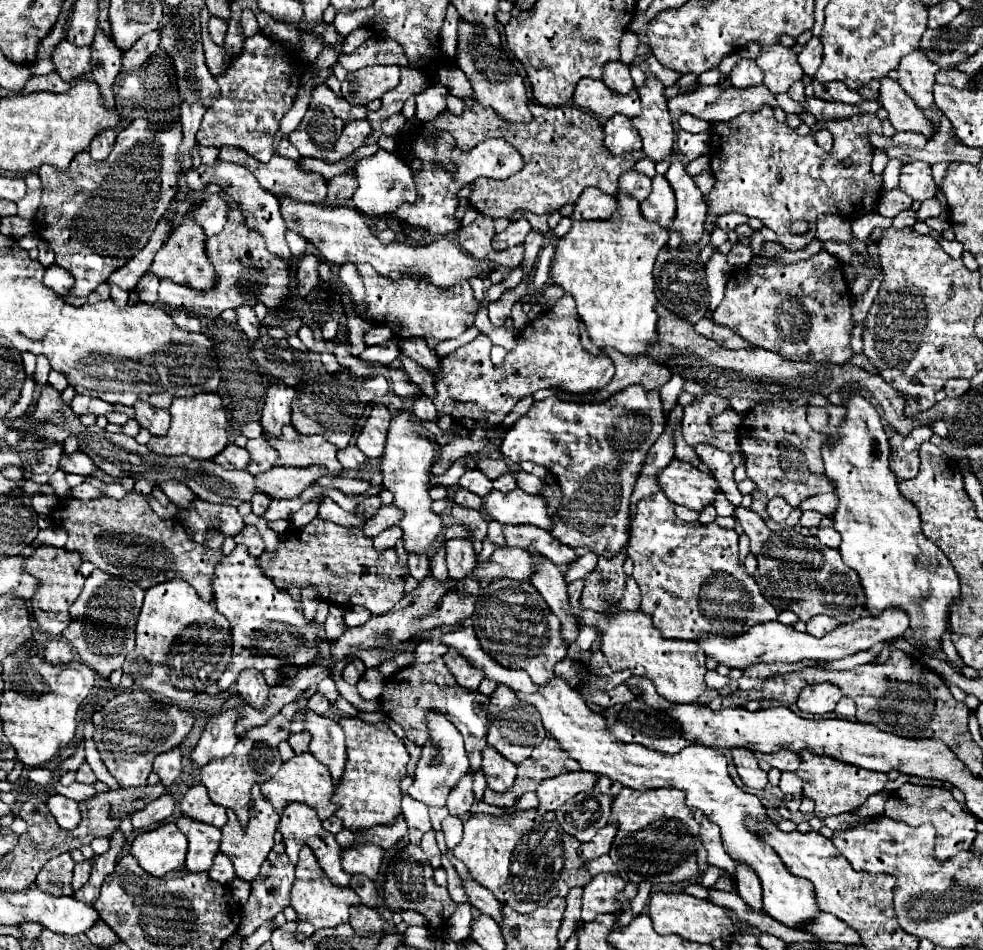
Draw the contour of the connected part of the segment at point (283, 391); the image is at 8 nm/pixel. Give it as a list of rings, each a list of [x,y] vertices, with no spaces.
[[[277,382],[267,390],[261,424],[263,424],[265,436],[269,440],[279,438],[283,428],[287,424],[291,424],[291,400],[293,400],[293,396],[295,396],[295,388],[285,386],[283,382]]]

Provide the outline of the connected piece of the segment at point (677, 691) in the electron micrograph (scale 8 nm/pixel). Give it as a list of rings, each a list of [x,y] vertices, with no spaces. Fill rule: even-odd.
[[[573,610],[577,620],[581,624],[595,624],[601,630],[601,650],[611,666],[611,670],[625,670],[629,668],[635,676],[643,676],[651,680],[657,688],[657,694],[673,704],[693,704],[697,702],[705,690],[705,654],[699,652],[695,646],[691,650],[693,642],[685,640],[667,640],[653,628],[651,618],[637,612],[617,612],[611,616],[601,616],[595,610],[583,610],[581,614]]]

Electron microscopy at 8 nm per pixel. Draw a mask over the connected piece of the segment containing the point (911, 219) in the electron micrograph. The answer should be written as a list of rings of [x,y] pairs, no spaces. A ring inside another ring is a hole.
[[[903,210],[903,212],[899,212],[895,218],[893,218],[893,228],[911,228],[913,224],[917,222],[917,218],[915,218],[915,212],[913,210]]]

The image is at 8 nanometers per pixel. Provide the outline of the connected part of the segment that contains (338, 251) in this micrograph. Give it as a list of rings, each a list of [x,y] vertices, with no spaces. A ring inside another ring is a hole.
[[[281,198],[281,214],[287,228],[299,232],[305,240],[313,242],[323,260],[335,264],[371,264],[381,276],[389,276],[391,272],[399,272],[403,276],[429,278],[437,288],[449,288],[457,282],[469,282],[471,278],[485,278],[495,270],[491,260],[479,260],[467,252],[463,252],[455,242],[441,238],[427,246],[413,246],[407,242],[393,240],[391,244],[381,244],[379,238],[369,230],[365,216],[357,208],[349,206],[315,206],[303,204],[289,198]]]

